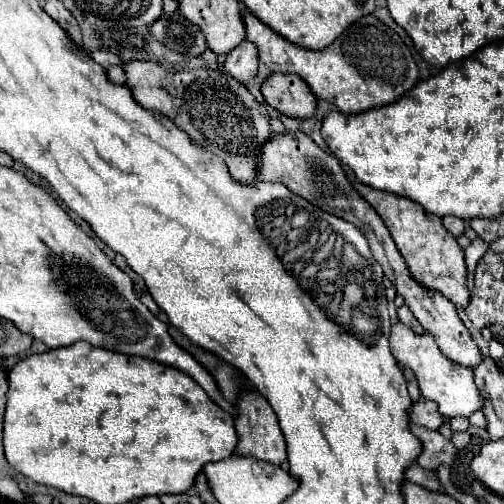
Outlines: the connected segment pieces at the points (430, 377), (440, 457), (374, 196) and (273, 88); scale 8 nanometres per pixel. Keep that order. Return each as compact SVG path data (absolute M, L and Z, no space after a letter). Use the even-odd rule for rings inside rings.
M397 322L391 328L391 336L389 336L389 344L391 344L391 354L395 356L395 360L401 366L409 366L419 382L421 394L427 400L433 400L439 404L439 412L445 418L453 418L453 416L471 416L473 412L481 410L485 404L485 398L481 396L481 392L475 386L473 380L473 370L465 368L461 364L451 362L435 344L433 336L429 332L423 332L423 336L417 336L411 328L407 328L405 324Z
M411 426L413 434L423 442L423 452L417 458L417 464L427 470L437 470L441 464L451 466L457 456L457 448L441 432L433 432L421 426Z
M349 176L351 184L357 188L357 192L377 210L385 226L389 228L401 256L405 258L409 272L417 284L421 284L427 290L439 292L445 298L449 298L457 308L467 308L469 304L469 288L467 288L467 264L465 264L465 252L457 244L457 240L447 232L439 216L429 216L425 210L401 196L395 196L391 192L381 192L375 188L369 188L361 182L357 182L355 176Z
M271 74L261 92L269 106L291 118L309 118L317 106L315 94L297 74Z

